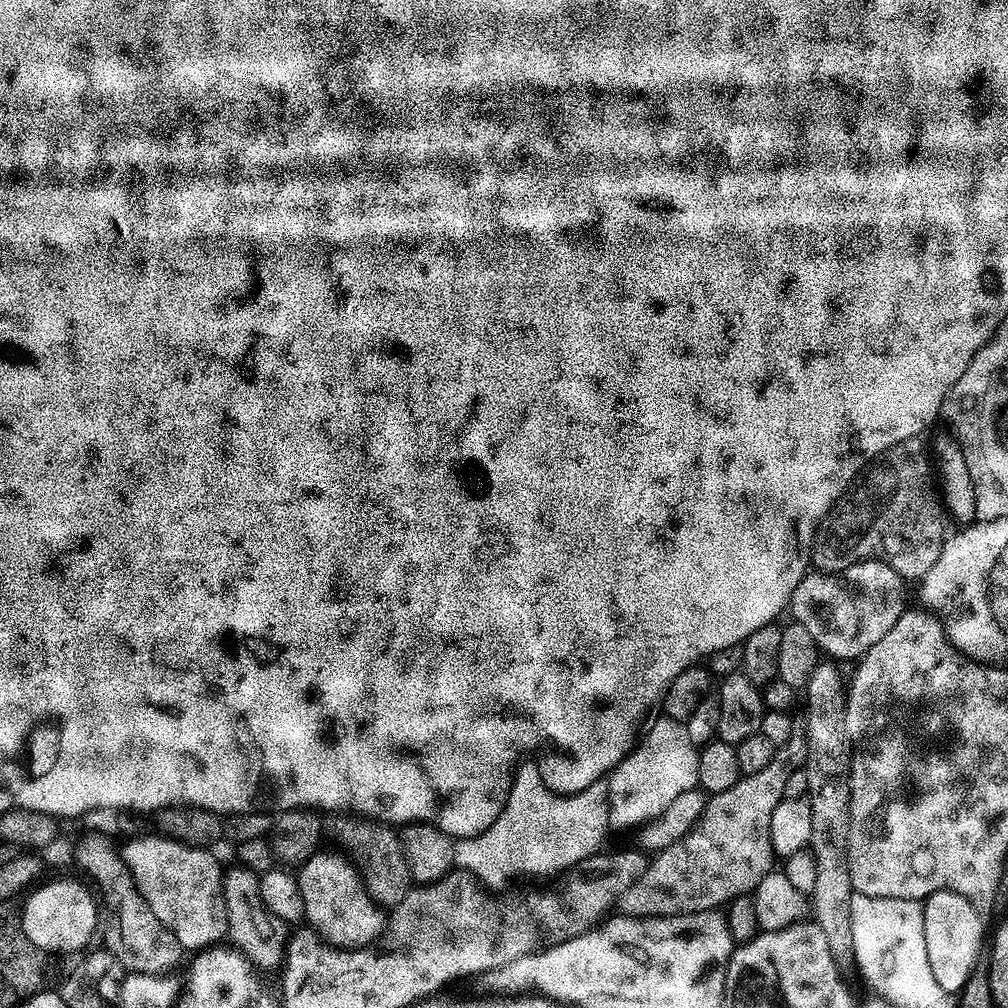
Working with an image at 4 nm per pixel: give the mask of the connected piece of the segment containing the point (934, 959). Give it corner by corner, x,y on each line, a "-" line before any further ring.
950,890
930,894
923,905
922,930
926,934
926,958
930,958
930,970
934,970
934,978
942,990
959,994
981,959
980,947
984,948
986,944
981,909
962,898
962,894

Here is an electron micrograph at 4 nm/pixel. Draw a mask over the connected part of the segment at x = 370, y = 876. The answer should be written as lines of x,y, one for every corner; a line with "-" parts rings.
328,814
323,817
323,831
328,840
337,840
341,844
339,847
347,853
364,879
365,890
381,909
394,909
398,902
402,902
402,898
406,898
414,881
406,866
406,858
402,854
400,838
395,827
355,814

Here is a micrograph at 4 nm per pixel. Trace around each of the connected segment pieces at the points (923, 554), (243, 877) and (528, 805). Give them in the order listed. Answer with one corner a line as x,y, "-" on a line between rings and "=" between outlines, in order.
915,436
890,446
890,450
875,456
851,486
836,499
835,506
822,518
812,539
810,564
815,571
835,574
845,572
863,560
880,560
889,564
905,581
919,582
924,579
930,568
938,562
946,539
946,509
934,475
934,460
928,457
924,442
921,437
=
225,867
220,878
222,898
226,906
226,922
228,923
227,939
230,941
231,947
241,952
252,963
253,969
279,969
284,960
286,925
283,920
274,918
274,914
270,914
260,900
259,875
249,868
235,867
=
535,762
527,763
521,763
515,769
508,797
502,806
502,814
498,814
498,818
494,818
494,822
486,830
482,830
482,834
465,836
457,839
452,845
453,865
459,871
469,872
488,890
504,888
511,880
516,880
519,876
557,875
556,877
559,877
567,873
568,869
575,864
580,864
586,858
597,855
601,851
600,843
603,842
604,835
610,832
607,779
594,782
581,792
563,796
562,793
552,792
547,788

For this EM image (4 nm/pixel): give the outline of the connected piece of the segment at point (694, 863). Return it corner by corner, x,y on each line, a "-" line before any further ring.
803,723
792,725
792,733
786,743
779,745
776,753
770,758
763,770
758,774
741,776
730,786
730,790
711,793
704,805
704,813
699,822
674,846
666,846
666,850
655,853
652,861
647,861
644,873
622,894
618,905
625,916
685,916
695,912
711,912
723,909
734,898
755,893
758,882
767,872
773,871
774,853
770,842
770,814
774,814
774,806
785,798
783,791
790,774
803,769
808,758
808,743

